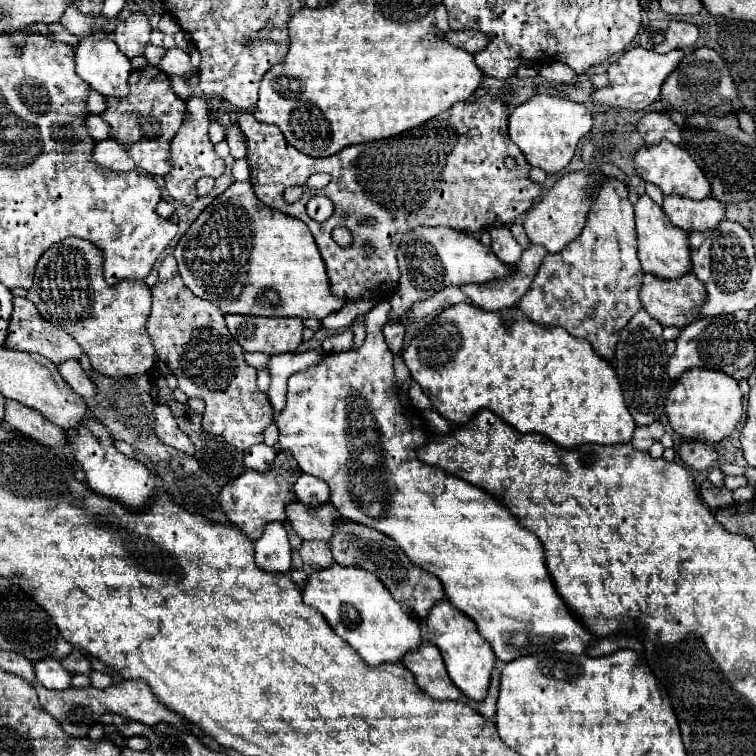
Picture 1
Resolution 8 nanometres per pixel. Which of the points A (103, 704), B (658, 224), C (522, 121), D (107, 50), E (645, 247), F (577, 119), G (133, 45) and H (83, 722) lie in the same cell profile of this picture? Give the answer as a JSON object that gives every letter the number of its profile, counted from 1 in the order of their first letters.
{"A":1,"B":2,"C":3,"D":4,"E":2,"F":3,"G":5,"H":1}

